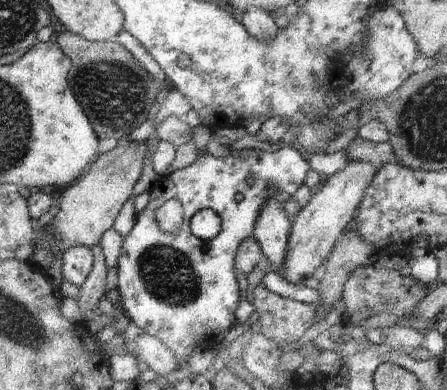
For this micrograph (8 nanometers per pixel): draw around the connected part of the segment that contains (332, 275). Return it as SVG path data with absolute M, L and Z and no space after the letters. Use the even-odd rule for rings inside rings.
M344 230L326 260L325 274L318 289L319 304L336 304L342 297L343 287L350 275L358 267L376 262L370 256L377 252L377 248L373 244L368 244L357 230Z

